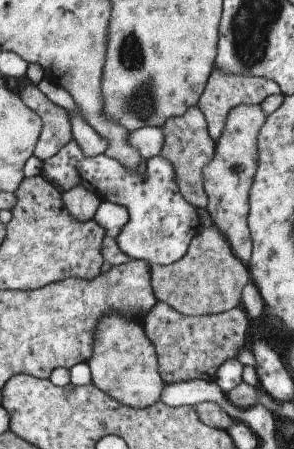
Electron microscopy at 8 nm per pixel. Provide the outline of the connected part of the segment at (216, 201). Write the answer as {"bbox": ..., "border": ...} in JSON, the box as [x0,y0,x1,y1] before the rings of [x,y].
{"bbox":[203,105,266,266],"border":[[[240,105],[227,116],[221,137],[216,141],[214,155],[203,168],[204,190],[208,197],[206,210],[213,225],[224,235],[231,251],[247,266],[252,254],[252,235],[247,227],[248,197],[258,162],[258,133],[266,120],[260,105]]]}

